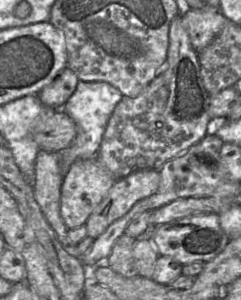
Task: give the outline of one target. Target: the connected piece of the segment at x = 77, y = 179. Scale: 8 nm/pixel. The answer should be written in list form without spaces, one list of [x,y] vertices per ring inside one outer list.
[[[97,157],[73,162],[62,179],[60,215],[68,229],[84,225],[115,182]]]

